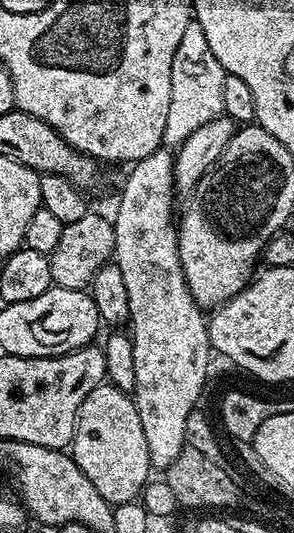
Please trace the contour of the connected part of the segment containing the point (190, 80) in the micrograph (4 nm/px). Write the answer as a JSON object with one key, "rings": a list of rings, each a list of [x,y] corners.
{"rings":[[[191,23],[187,30],[183,30],[183,38],[179,41],[179,47],[175,49],[175,58],[171,58],[171,110],[167,110],[167,126],[163,130],[163,141],[169,146],[179,146],[199,126],[211,122],[211,118],[223,113],[223,78],[227,73],[223,66],[219,66],[219,58],[211,54],[211,46],[207,46],[207,37],[203,35],[203,26]]]}

